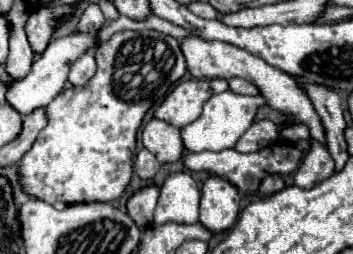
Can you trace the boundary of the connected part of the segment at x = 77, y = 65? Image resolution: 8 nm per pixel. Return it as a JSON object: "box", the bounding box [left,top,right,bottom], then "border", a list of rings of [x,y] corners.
{"box":[68,52,96,86],"border":[[[86,52],[72,62],[72,68],[68,72],[68,82],[72,86],[84,86],[84,82],[88,82],[88,78],[92,78],[94,72],[96,72],[94,56]]]}

